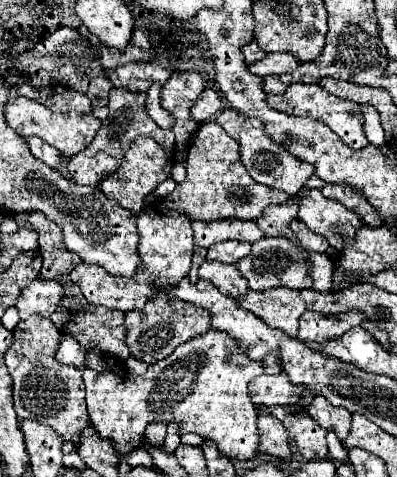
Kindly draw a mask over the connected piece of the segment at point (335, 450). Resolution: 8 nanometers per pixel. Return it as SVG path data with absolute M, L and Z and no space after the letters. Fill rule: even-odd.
M327 431L327 443L329 443L329 455L333 459L347 461L347 451L345 447L341 447L341 441L337 439L337 435L333 435L333 431Z

